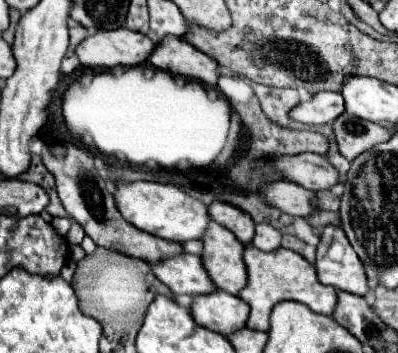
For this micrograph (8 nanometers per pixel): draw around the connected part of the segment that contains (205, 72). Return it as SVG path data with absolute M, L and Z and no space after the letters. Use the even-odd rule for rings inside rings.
M163 38L149 54L149 64L169 74L181 74L205 84L217 82L217 62L181 38Z

